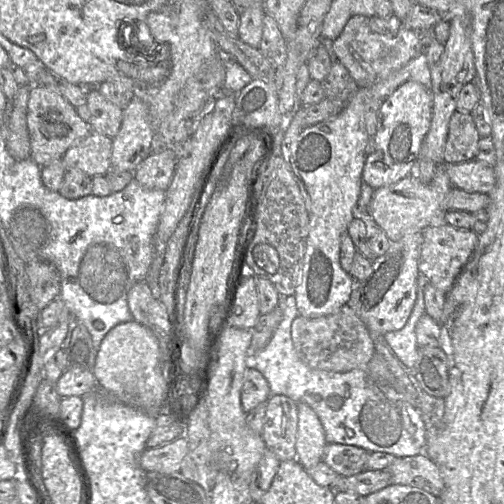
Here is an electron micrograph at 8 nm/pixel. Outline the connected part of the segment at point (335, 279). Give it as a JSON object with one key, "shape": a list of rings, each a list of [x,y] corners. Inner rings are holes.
{"shape":[[[425,52],[409,61],[404,67],[392,73],[385,80],[370,87],[359,88],[336,117],[308,127],[301,127],[296,122],[292,122],[292,119],[287,122],[287,128],[281,143],[281,155],[293,173],[308,215],[308,235],[306,238],[302,277],[293,295],[301,316],[316,318],[331,314],[346,305],[350,299],[354,279],[340,264],[340,244],[342,235],[348,232],[348,226],[354,218],[353,208],[357,204],[360,195],[365,159],[372,152],[372,140],[368,139],[365,129],[365,104],[371,100],[385,100],[400,85],[409,80],[418,82],[431,90],[430,67]]]}

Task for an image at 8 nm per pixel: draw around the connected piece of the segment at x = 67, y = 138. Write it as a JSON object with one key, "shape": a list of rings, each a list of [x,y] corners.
{"shape":[[[32,85],[27,104],[27,128],[30,139],[30,157],[40,167],[60,159],[66,151],[87,137],[91,129],[72,106],[56,90]]]}

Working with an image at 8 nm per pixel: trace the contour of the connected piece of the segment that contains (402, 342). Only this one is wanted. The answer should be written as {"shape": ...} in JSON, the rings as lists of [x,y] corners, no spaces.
{"shape":[[[420,274],[418,277],[415,304],[406,325],[398,331],[387,332],[383,335],[394,354],[409,371],[414,370],[417,361],[415,329],[418,320],[425,313],[424,288],[427,283],[429,283],[428,279]]]}

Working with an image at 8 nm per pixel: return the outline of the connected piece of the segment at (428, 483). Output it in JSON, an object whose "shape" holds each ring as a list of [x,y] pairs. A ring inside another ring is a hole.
{"shape":[[[425,453],[397,458],[388,468],[391,485],[409,485],[440,497],[445,484],[438,467]]]}

